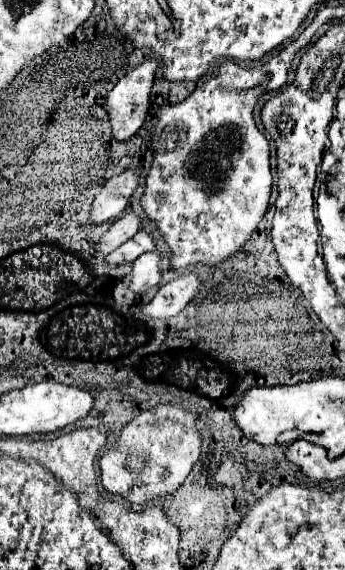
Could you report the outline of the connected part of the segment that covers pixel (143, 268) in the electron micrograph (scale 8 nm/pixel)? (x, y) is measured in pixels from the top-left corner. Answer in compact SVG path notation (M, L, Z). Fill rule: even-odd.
M147 252L147 254L139 256L133 262L129 290L135 294L143 294L143 292L155 288L161 282L159 264L161 264L161 256L157 252Z

